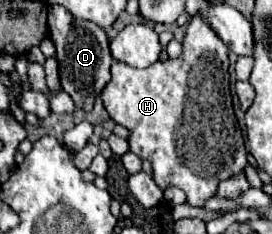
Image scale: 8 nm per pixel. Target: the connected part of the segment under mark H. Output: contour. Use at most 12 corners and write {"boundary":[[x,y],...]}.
{"boundary":[[201,19],[183,55],[121,61],[101,99],[129,147],[203,207],[247,165],[229,49]]}

